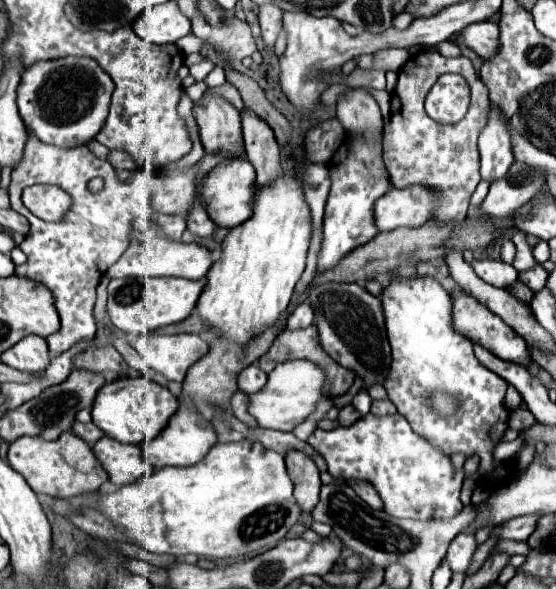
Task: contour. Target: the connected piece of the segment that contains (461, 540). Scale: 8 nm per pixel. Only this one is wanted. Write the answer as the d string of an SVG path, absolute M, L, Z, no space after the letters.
M457 534L447 551L447 562L452 572L465 572L471 562L471 556L477 548L475 536Z

